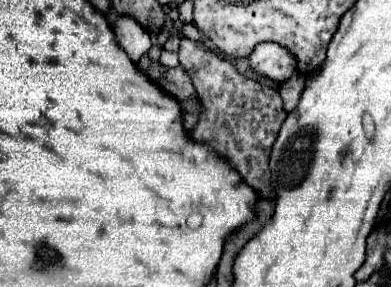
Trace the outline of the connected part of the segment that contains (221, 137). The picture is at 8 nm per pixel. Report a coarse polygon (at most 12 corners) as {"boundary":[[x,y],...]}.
{"boundary":[[182,38],[208,142],[276,204],[270,150],[286,118],[276,88]]}

